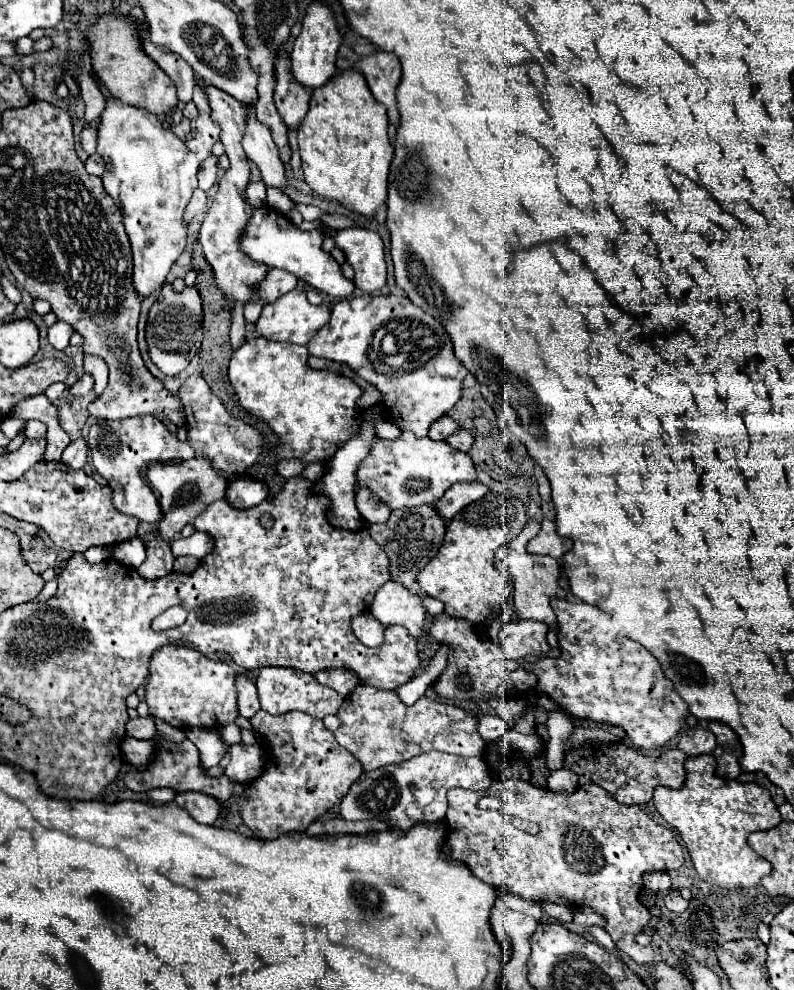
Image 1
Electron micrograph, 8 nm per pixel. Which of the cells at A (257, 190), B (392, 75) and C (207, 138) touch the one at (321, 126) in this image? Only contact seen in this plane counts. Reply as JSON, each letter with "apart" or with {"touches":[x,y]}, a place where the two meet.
{"A":"apart","B":{"touches":[372,94]},"C":"apart"}

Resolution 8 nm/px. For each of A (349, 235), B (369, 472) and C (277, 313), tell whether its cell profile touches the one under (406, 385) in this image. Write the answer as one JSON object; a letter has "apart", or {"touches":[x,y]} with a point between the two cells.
{"A":{"touches":[370,293]},"B":{"touches":[414,433]},"C":{"touches":[321,327]}}

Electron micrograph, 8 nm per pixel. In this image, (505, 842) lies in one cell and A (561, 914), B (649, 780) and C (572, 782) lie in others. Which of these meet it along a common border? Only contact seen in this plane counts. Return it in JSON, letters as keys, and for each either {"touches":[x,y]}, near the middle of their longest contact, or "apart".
{"A":{"touches":[559,904]},"B":{"touches":[610,794]},"C":{"touches":[562,793]}}

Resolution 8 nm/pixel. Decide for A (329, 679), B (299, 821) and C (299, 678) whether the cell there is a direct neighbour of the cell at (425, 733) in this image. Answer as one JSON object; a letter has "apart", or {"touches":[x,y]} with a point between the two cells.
{"A":{"touches":[352,690]},"B":{"touches":[348,751]},"C":{"touches":[340,706]}}

